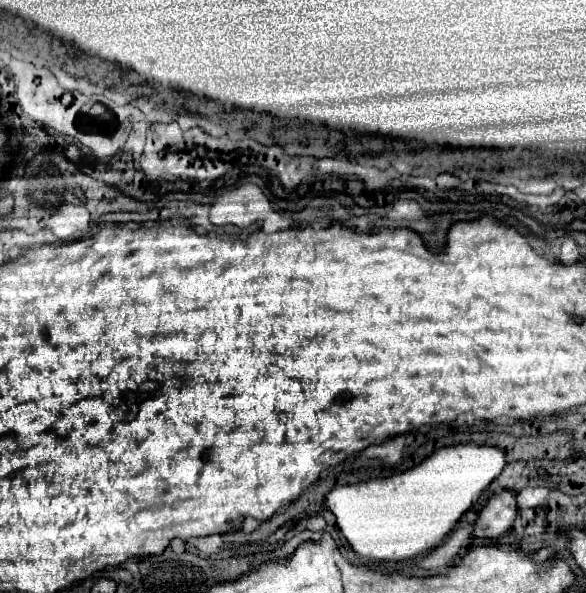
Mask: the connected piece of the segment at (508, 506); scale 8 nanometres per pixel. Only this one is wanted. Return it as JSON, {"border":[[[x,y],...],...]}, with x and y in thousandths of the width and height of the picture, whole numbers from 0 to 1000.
{"border":[[[853,828],[833,841],[826,858],[816,865],[816,875],[805,889],[805,902],[819,909],[846,909],[857,899],[870,895],[884,868],[877,828]]]}

